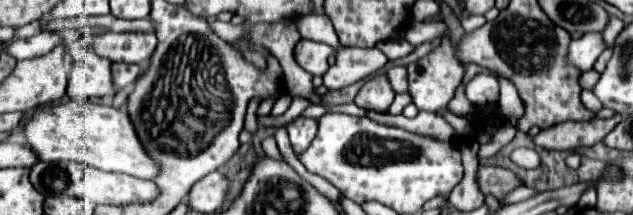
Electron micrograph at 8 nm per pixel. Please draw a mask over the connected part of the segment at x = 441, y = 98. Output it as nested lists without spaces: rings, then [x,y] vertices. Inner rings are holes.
[[[444,36],[440,46],[436,46],[426,58],[408,66],[408,80],[410,80],[410,94],[418,110],[424,112],[440,112],[448,108],[448,102],[454,98],[456,88],[462,84],[464,78],[464,64],[456,56],[452,48],[451,39]]]

